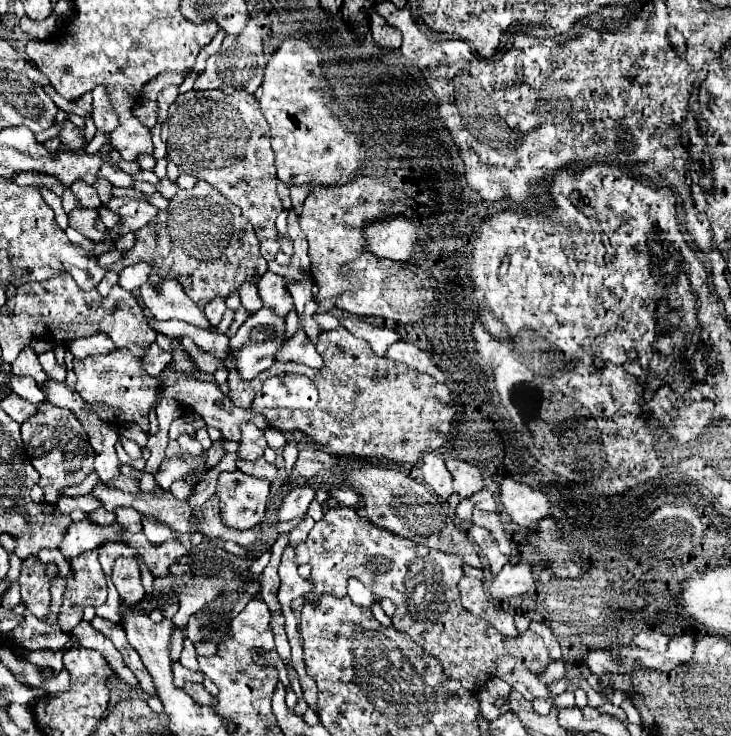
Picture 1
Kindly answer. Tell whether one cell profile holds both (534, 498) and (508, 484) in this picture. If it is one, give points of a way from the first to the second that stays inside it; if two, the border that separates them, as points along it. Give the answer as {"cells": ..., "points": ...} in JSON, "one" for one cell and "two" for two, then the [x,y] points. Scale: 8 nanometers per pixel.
{"cells":"one","points":[[522,489]]}

